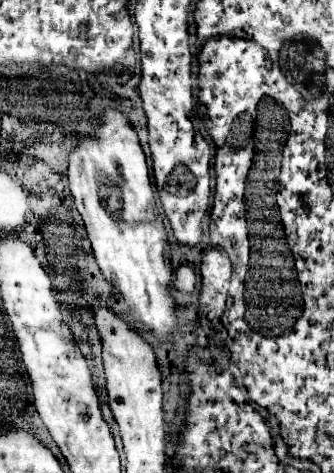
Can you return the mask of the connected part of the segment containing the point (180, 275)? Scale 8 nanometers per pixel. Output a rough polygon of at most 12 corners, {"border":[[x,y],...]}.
{"border":[[180,266],[172,286],[182,294],[192,293],[196,274],[192,266]]}

